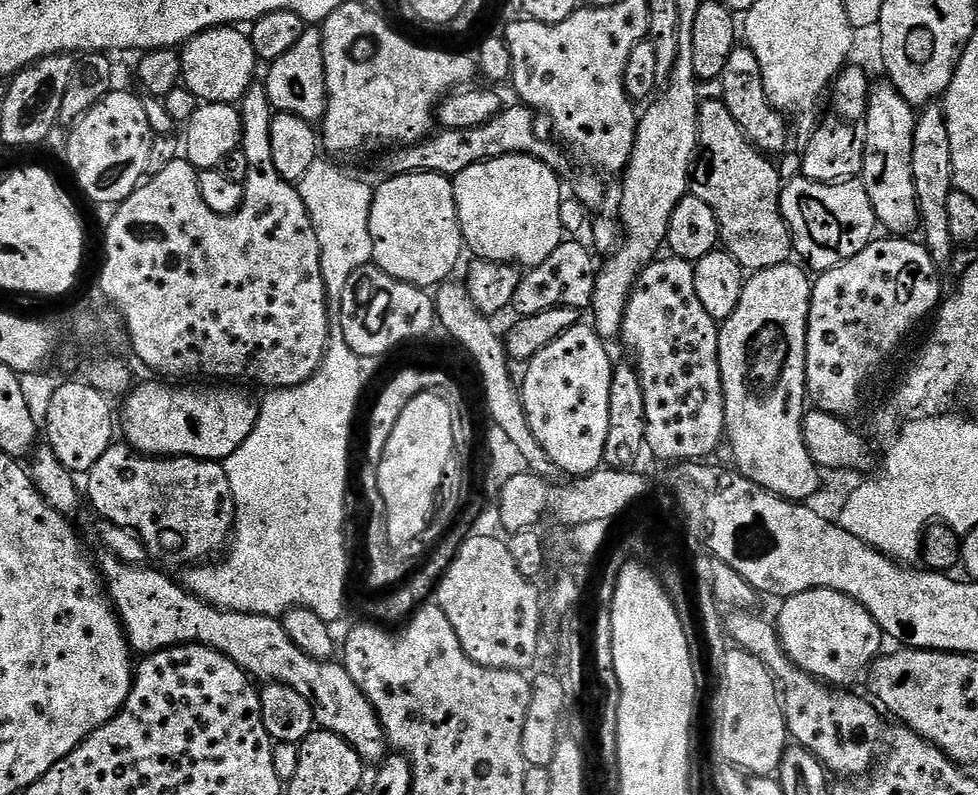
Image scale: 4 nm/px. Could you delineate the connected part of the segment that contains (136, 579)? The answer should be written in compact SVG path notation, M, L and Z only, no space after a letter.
M108 554L105 555L104 561L99 561L98 567L102 573L102 579L106 585L106 591L109 600L112 602L112 607L116 609L116 614L120 618L121 624L124 626L124 635L128 638L128 643L136 654L151 654L154 652L160 652L163 648L173 648L179 644L204 644L208 648L213 648L221 652L223 656L229 656L233 662L235 662L240 668L243 668L248 673L249 677L255 678L260 682L279 682L286 684L288 687L298 690L298 694L302 694L302 698L306 698L306 702L310 702L312 707L312 713L316 719L317 725L325 732L333 732L341 736L346 743L360 756L361 760L365 762L379 762L384 759L386 755L386 741L384 739L384 727L380 724L380 719L376 716L374 706L366 698L366 694L362 694L362 690L358 690L358 686L354 682L354 678L350 678L350 674L344 668L343 663L329 662L327 660L315 660L310 658L306 654L302 654L302 650L298 650L298 646L294 646L294 642L290 642L290 638L286 634L283 623L279 619L271 616L255 616L254 614L242 614L241 612L226 612L218 608L212 607L211 604L205 602L205 600L198 599L197 596L193 596L187 588L181 586L179 583L172 584L172 580L163 571L157 570L155 567L148 568L149 566L137 566L134 564L124 564L117 558L117 556Z

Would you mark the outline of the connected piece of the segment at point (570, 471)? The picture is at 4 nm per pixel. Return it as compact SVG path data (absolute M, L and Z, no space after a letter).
M577 322L550 346L538 350L525 367L522 395L530 430L534 430L542 450L572 478L589 476L604 464L614 367L608 348L591 323Z

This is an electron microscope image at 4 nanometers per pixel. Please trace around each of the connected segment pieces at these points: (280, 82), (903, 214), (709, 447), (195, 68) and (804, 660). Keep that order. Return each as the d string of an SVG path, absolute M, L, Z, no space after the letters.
M305 27L302 38L298 38L297 44L286 54L282 54L282 58L271 61L267 65L268 80L263 81L264 89L268 91L268 97L276 112L285 112L286 114L294 114L303 120L313 122L323 121L324 111L328 105L328 91L326 90L326 74L324 73L324 33L319 27Z
M880 78L869 87L868 113L864 121L864 171L862 183L870 194L870 206L874 206L877 225L885 233L896 238L908 238L921 227L920 211L916 205L914 190L914 130L918 112L913 105L898 94L896 87L886 78Z
M668 254L644 267L644 273L636 279L636 285L628 296L620 336L636 355L634 367L640 373L642 398L646 398L647 451L653 452L660 460L671 462L700 462L711 457L708 455L719 446L720 440L722 444L726 436L720 330L717 320L710 318L710 314L706 314L706 306L698 302L698 290L694 290L693 261Z
M236 26L207 28L205 32L183 45L180 57L184 75L183 87L191 90L197 100L206 104L239 105L240 99L257 79L258 61L251 35Z
M829 588L806 590L787 597L781 604L780 617L774 620L776 632L786 654L802 671L840 690L851 689L851 684L865 679L866 669L881 655L886 637L861 604Z

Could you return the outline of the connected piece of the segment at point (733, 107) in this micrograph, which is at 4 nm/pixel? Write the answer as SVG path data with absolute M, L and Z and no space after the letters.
M737 46L726 62L726 70L720 75L724 105L734 114L734 122L746 134L748 141L759 152L776 158L776 155L788 144L788 124L781 113L773 108L764 89L764 79L758 66L758 58L747 46Z

